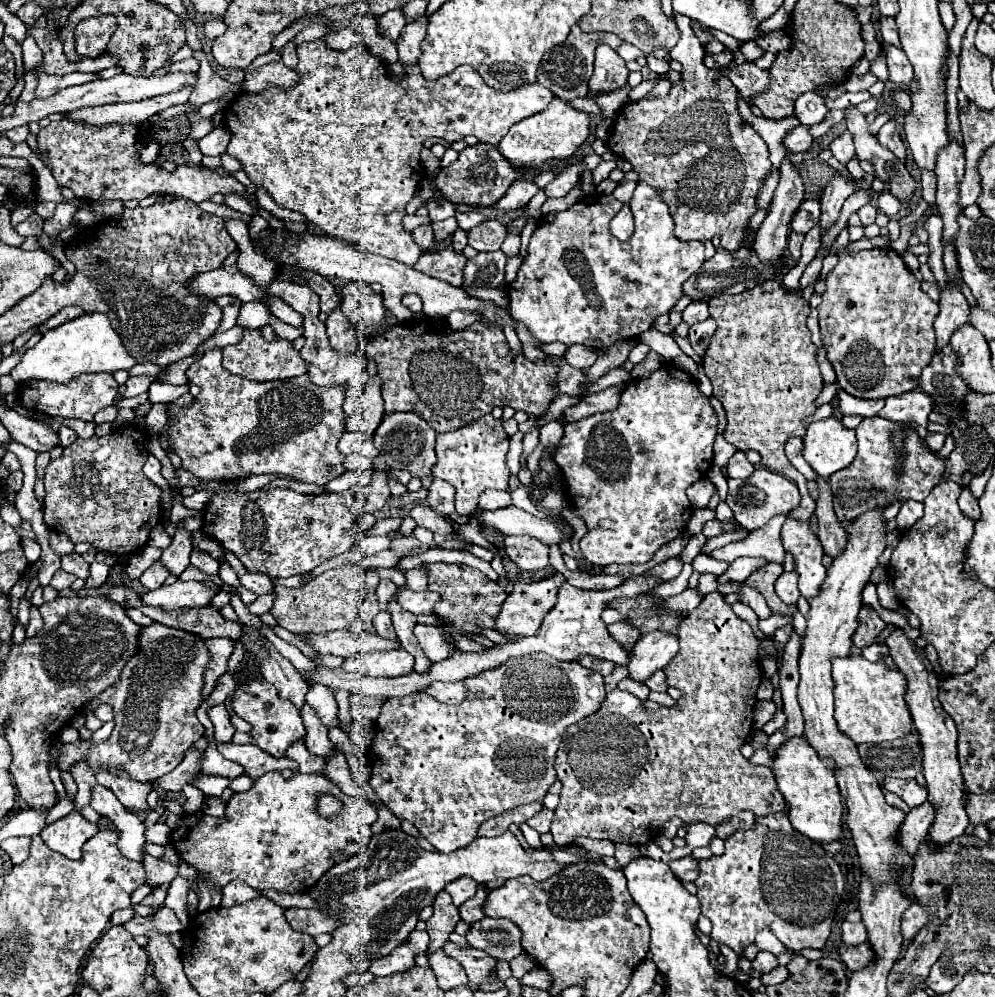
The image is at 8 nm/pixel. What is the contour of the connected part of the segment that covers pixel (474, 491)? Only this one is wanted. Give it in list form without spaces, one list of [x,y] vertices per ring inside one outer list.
[[[485,414],[481,420],[467,424],[455,432],[439,434],[435,452],[437,464],[433,476],[455,486],[455,508],[459,514],[471,514],[477,508],[477,500],[487,488],[507,490],[509,468],[505,466],[505,454],[509,450],[509,436],[503,430],[503,420]]]

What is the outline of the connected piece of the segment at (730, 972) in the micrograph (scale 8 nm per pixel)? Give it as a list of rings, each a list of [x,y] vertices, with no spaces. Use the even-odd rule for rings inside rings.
[[[723,944],[719,946],[719,950],[721,950],[721,954],[725,956],[723,974],[730,978],[735,978],[737,971],[740,969],[738,966],[739,956],[737,956],[733,950],[729,950],[727,946],[723,946]]]

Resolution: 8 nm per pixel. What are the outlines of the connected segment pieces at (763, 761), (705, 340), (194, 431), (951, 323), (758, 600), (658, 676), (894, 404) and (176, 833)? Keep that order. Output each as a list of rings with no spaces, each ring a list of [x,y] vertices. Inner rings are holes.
[[[765,748],[756,750],[754,754],[750,757],[749,761],[753,764],[767,766],[769,768],[771,768],[771,766],[773,765],[770,754]]]
[[[707,318],[705,322],[701,322],[689,330],[689,342],[691,342],[697,356],[701,356],[701,358],[705,356],[705,350],[709,346],[715,330],[717,330],[717,322],[713,318]]]
[[[221,348],[207,350],[199,362],[191,364],[187,378],[191,384],[197,384],[201,392],[197,398],[193,398],[193,404],[189,408],[171,406],[169,412],[173,414],[173,422],[167,424],[167,428],[171,446],[181,458],[181,466],[189,470],[201,482],[201,486],[213,480],[235,480],[261,474],[275,474],[281,478],[289,476],[297,482],[323,486],[345,472],[345,456],[337,450],[337,442],[345,428],[341,410],[345,402],[343,386],[321,388],[315,386],[305,374],[277,382],[251,382],[223,370]]]
[[[945,288],[939,300],[939,314],[935,318],[935,334],[937,334],[937,348],[949,344],[953,332],[969,320],[969,302],[957,288]]]
[[[743,584],[739,594],[741,594],[741,602],[743,602],[743,604],[747,604],[747,606],[751,606],[751,608],[753,608],[753,612],[755,612],[761,620],[765,620],[765,618],[769,618],[769,616],[771,616],[769,606],[765,604],[765,598],[763,598],[755,588],[751,588],[751,586]]]
[[[657,670],[657,672],[645,682],[645,686],[649,686],[649,688],[655,690],[655,692],[667,692],[669,684],[667,684],[667,676],[665,676],[665,672],[663,672],[663,670]]]
[[[917,388],[913,392],[905,392],[901,396],[885,398],[885,406],[879,412],[879,416],[887,418],[891,422],[905,422],[905,424],[915,426],[919,437],[926,444],[929,414],[933,410],[935,410],[933,398],[927,392],[923,392],[921,388]]]
[[[267,772],[255,780],[255,786],[247,792],[234,793],[227,802],[225,816],[215,818],[203,812],[183,814],[177,822],[177,828],[171,832],[171,846],[179,852],[181,860],[203,872],[209,884],[217,890],[223,890],[231,880],[243,880],[251,888],[263,890],[279,890],[287,894],[303,894],[329,870],[335,860],[333,854],[341,852],[345,856],[353,856],[371,840],[371,826],[377,820],[377,812],[363,800],[351,798],[339,790],[337,784],[327,780],[323,774],[293,774],[289,780],[281,776],[281,772]],[[317,792],[333,792],[343,802],[343,810],[335,820],[321,818],[315,812],[315,796]]]

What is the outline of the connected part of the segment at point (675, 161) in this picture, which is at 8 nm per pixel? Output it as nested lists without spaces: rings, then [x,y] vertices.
[[[675,14],[675,24],[681,32],[677,46],[671,52],[673,60],[683,64],[681,84],[673,84],[665,98],[641,98],[627,102],[619,108],[613,128],[605,140],[607,148],[621,160],[631,162],[633,170],[639,174],[639,182],[657,188],[659,196],[669,204],[669,212],[675,220],[675,234],[679,240],[701,240],[707,242],[713,236],[721,238],[721,246],[727,252],[735,252],[743,238],[743,230],[749,224],[751,214],[757,210],[755,200],[761,188],[761,180],[769,174],[769,150],[765,140],[741,120],[737,112],[737,88],[719,74],[703,64],[703,46],[699,44],[691,20],[687,16]]]

